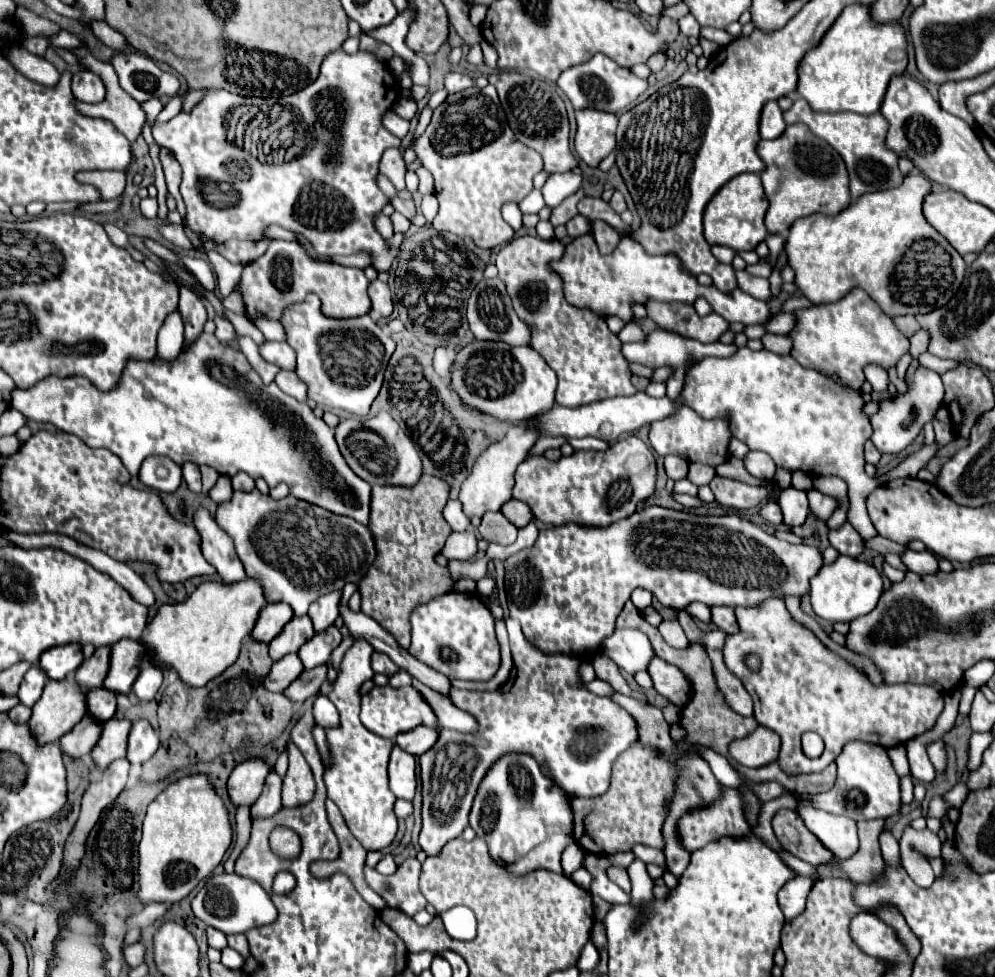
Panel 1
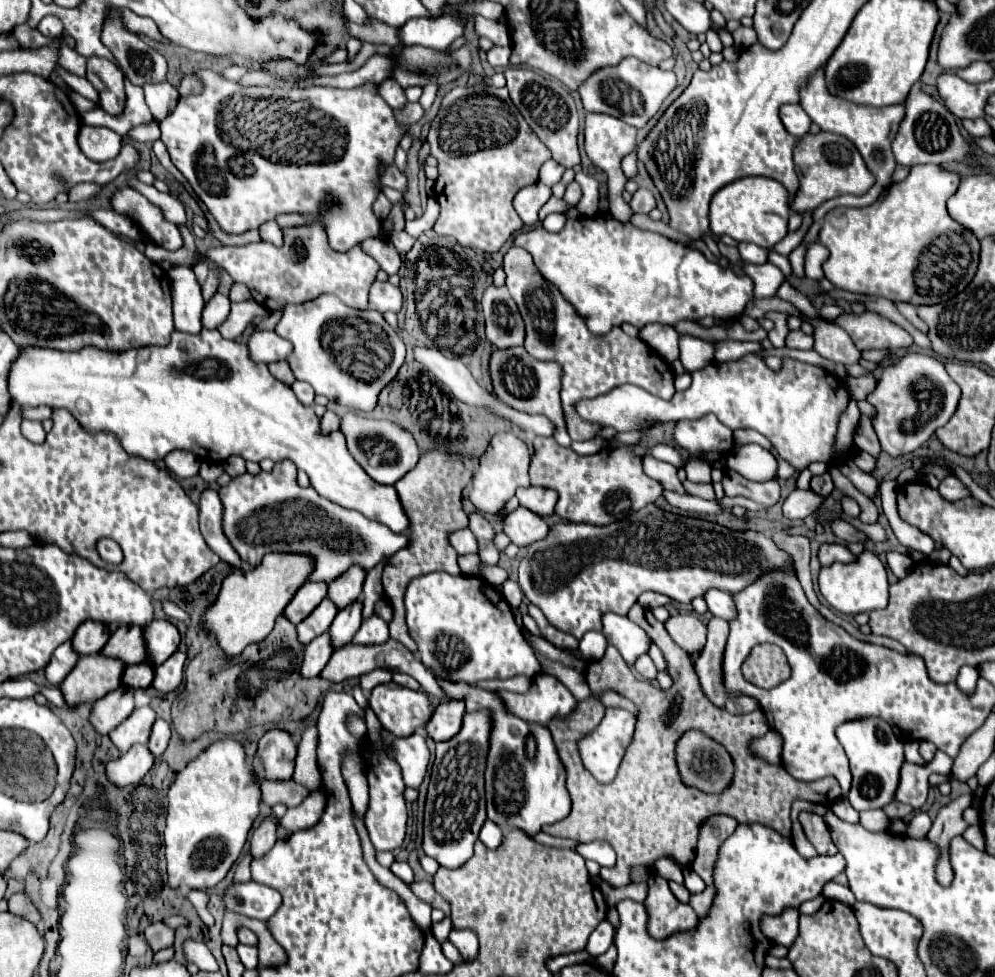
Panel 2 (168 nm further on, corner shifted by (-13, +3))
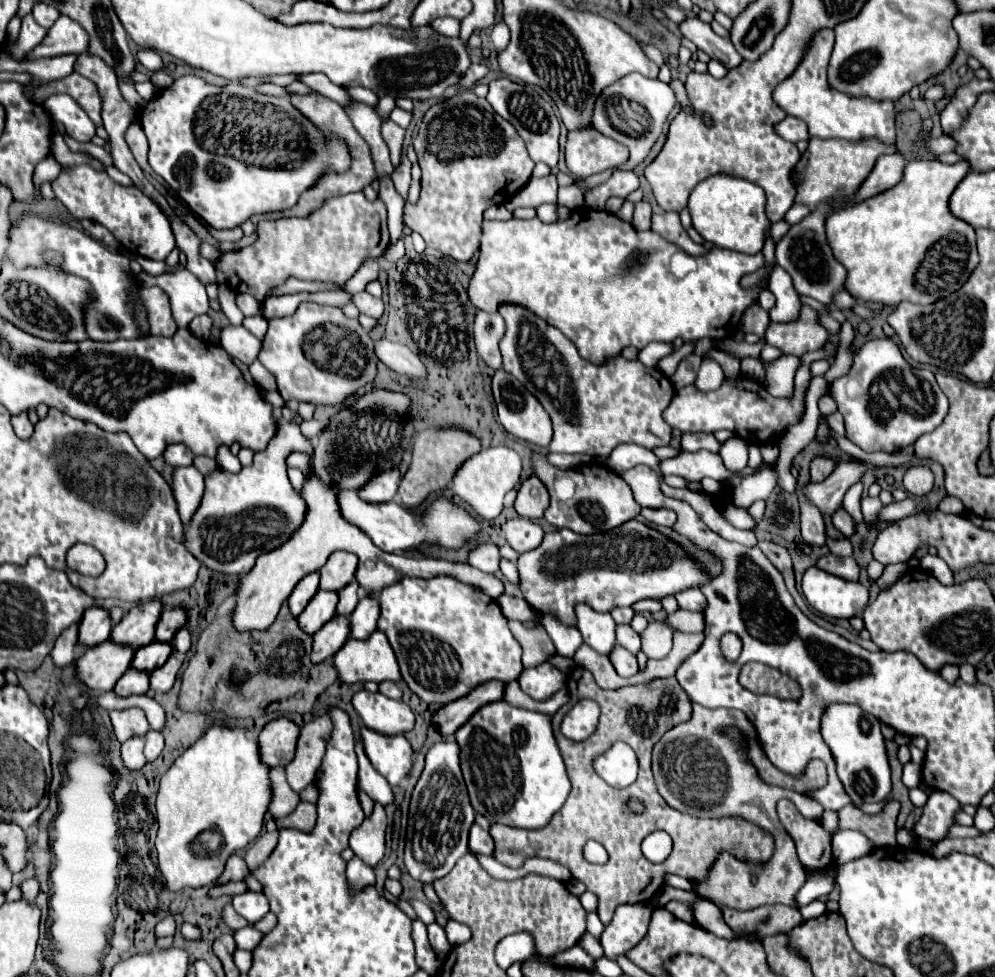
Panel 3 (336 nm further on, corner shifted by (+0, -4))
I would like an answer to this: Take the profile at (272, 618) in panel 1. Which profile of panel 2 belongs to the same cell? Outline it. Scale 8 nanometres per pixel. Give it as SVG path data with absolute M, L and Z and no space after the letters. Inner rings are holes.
M305 584L301 586L301 590L297 590L297 594L293 596L293 602L289 602L289 606L285 608L285 618L291 624L299 624L305 616L309 616L317 604L325 598L327 594L327 584Z

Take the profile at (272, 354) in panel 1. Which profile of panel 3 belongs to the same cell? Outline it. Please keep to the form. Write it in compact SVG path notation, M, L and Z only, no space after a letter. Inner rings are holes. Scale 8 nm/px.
M228 325L222 329L220 333L220 345L226 349L226 353L234 359L240 359L242 363L250 365L252 361L256 361L258 353L260 353L260 345L262 341L258 341L250 331L246 331L244 327L234 327Z

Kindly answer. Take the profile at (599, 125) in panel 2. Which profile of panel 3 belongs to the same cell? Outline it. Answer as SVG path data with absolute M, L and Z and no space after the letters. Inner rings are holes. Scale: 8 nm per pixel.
M594 127L568 133L566 167L572 177L586 179L610 167L622 165L624 161L628 161L628 149L610 137L604 137Z

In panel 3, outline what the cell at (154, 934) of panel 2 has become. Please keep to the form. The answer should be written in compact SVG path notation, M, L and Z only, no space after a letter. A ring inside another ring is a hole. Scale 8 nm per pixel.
M174 915L164 917L164 919L156 925L156 935L158 935L158 937L174 935L174 931L176 931L176 919L174 919Z

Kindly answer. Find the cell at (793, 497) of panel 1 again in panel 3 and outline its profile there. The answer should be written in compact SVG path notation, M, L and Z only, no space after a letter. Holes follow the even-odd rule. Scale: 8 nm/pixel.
M814 457L812 463L810 463L812 483L824 481L834 471L834 467L836 467L836 459L832 459L832 457Z

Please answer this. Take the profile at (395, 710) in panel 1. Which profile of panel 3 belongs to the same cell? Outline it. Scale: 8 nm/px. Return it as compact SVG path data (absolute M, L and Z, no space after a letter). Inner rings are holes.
M366 689L356 691L352 705L358 711L362 723L384 735L400 735L414 727L414 713L402 701L388 699L382 693L370 693Z

